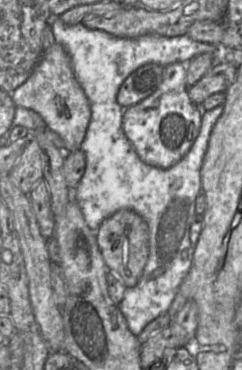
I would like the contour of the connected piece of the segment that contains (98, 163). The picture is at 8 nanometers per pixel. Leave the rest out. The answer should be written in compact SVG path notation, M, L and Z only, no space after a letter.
M60 17L50 21L55 42L62 45L71 58L74 75L83 88L91 107L91 120L80 150L86 156L86 169L81 181L72 189L72 198L78 203L87 225L97 230L101 223L120 209L131 209L147 222L149 227L149 258L137 285L128 288L119 303L129 330L138 336L144 327L166 313L192 265L195 246L190 240L190 227L195 220L195 201L202 191L201 169L209 145L212 130L222 116L225 106L203 111L198 137L188 153L175 165L167 169L157 168L143 162L123 131L124 108L117 102L117 94L124 80L137 68L155 63L167 66L175 62L187 64L203 53L214 53L217 45L199 42L187 35L165 37L146 34L137 38L116 37L105 31L89 29L81 22L75 25L64 23Z

